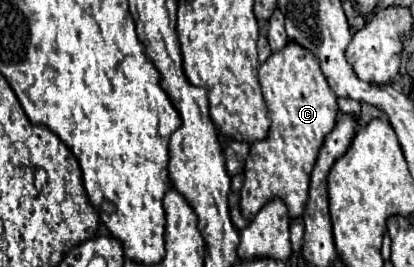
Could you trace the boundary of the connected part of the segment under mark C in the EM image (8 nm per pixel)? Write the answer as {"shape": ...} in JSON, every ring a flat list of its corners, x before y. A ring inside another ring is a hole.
{"shape":[[294,40,260,66,260,84,272,124,264,140,250,144,240,190,240,210,246,220,252,220,268,200,280,196,286,202,290,216,300,216,308,200,310,172,318,150,336,126,338,102,318,68,318,58]]}

